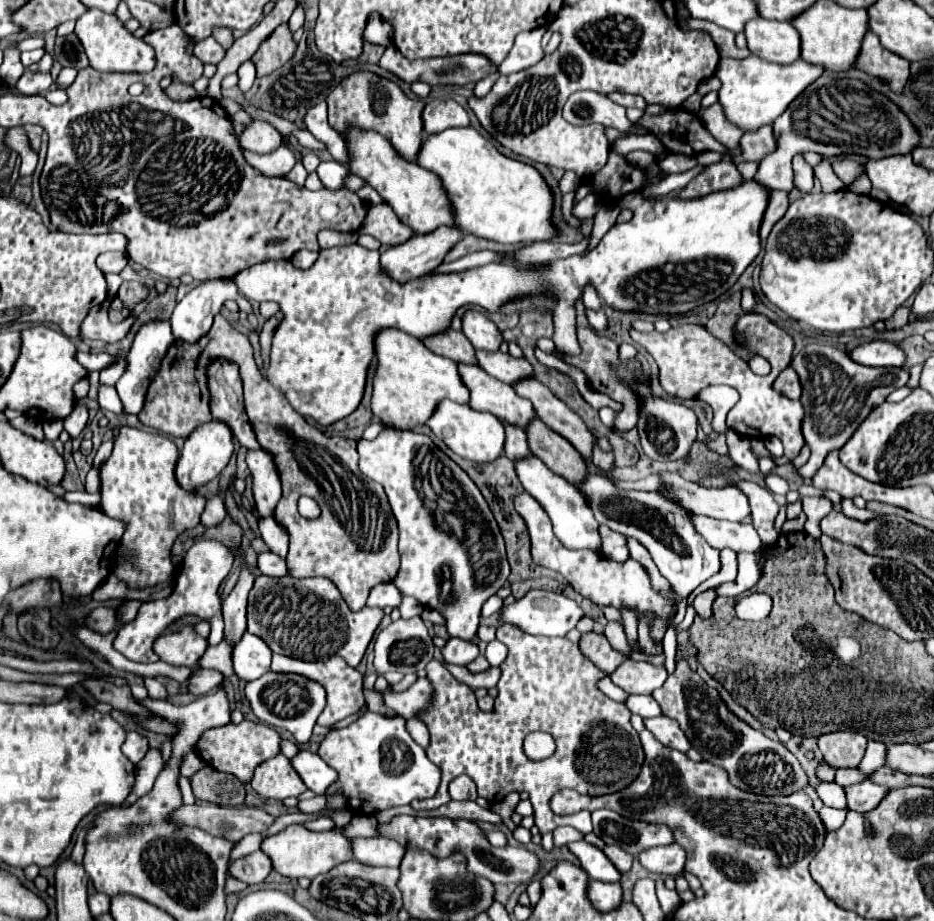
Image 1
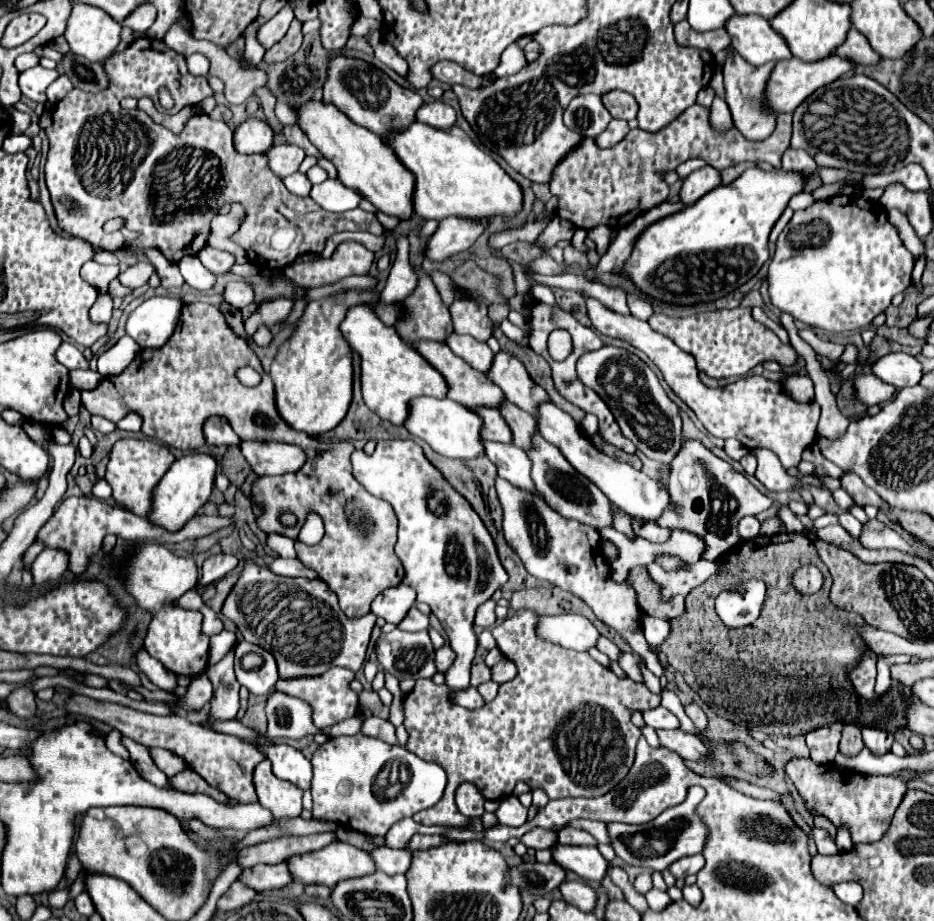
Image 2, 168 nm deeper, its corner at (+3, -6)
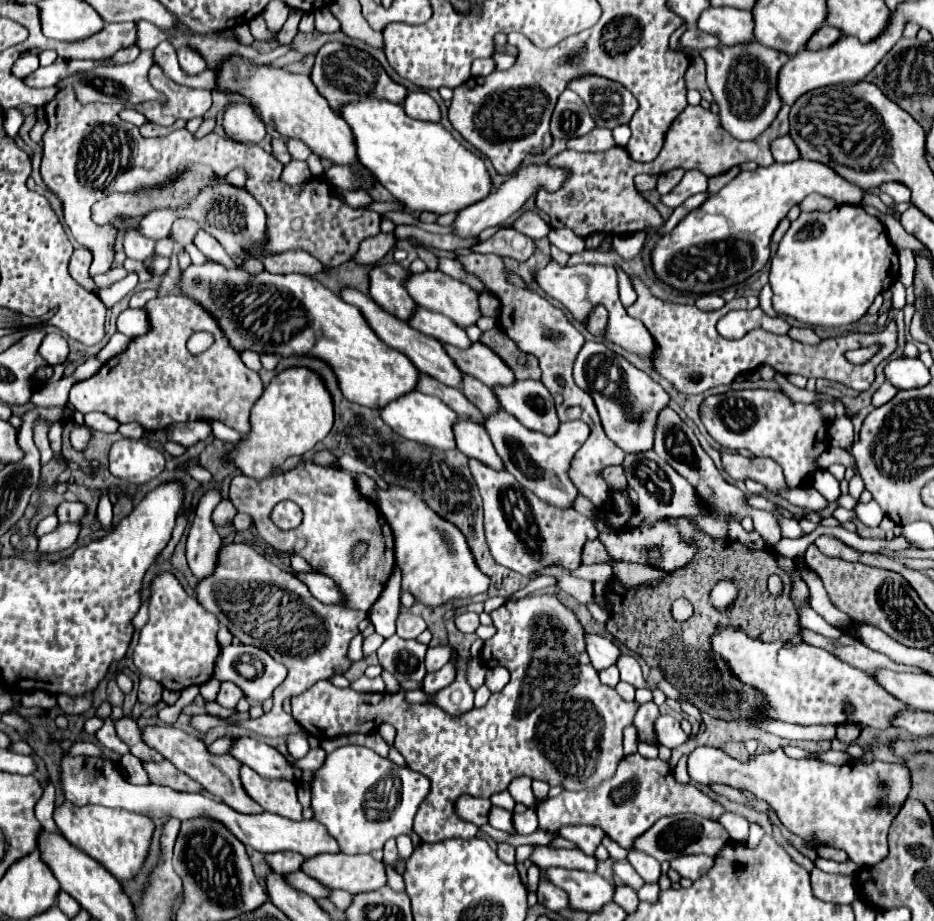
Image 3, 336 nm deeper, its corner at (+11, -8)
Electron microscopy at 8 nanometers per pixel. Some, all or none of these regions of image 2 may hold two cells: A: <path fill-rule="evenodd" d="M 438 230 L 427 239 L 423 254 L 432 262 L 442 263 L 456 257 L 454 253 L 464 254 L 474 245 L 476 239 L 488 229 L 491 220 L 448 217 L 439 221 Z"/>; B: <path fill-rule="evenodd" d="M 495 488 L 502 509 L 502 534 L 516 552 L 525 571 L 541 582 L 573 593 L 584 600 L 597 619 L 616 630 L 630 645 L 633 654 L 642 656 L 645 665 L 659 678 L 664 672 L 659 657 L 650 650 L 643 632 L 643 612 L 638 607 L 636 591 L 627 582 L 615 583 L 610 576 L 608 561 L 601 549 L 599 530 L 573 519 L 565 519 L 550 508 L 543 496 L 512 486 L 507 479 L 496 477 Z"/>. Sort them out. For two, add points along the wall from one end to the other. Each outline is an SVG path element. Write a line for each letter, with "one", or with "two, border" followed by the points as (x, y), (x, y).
A: one
B: one

